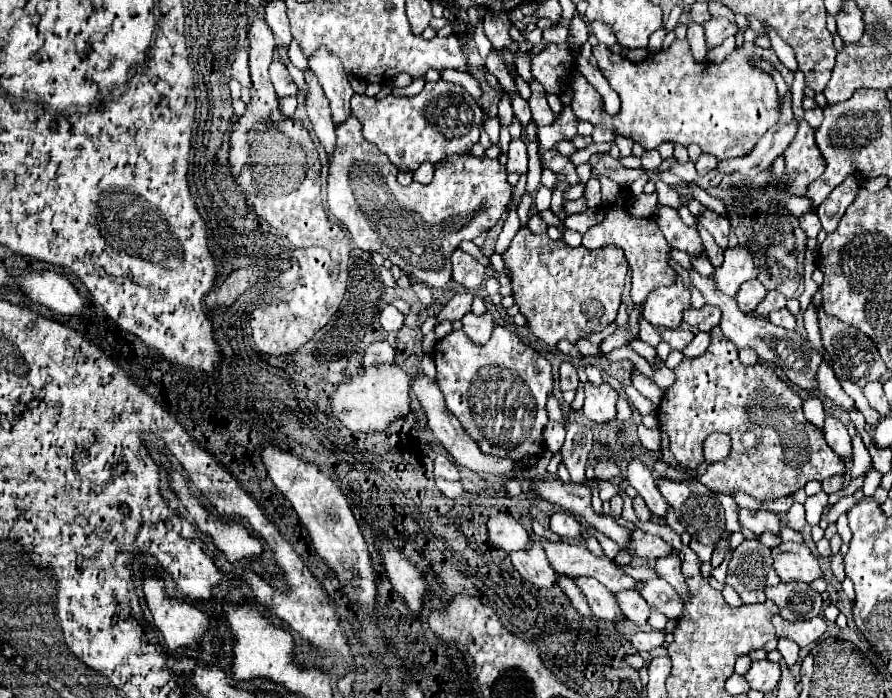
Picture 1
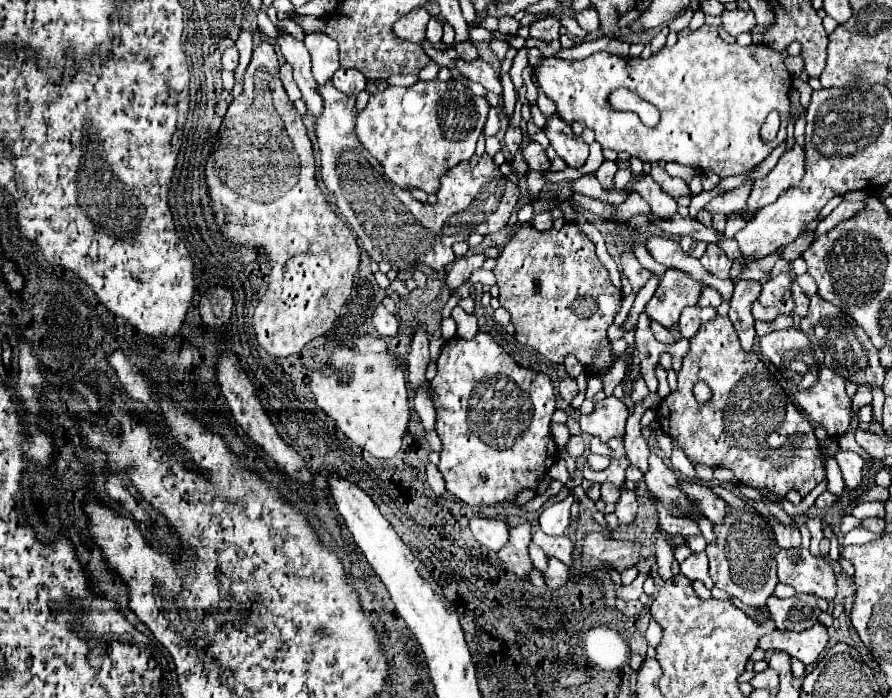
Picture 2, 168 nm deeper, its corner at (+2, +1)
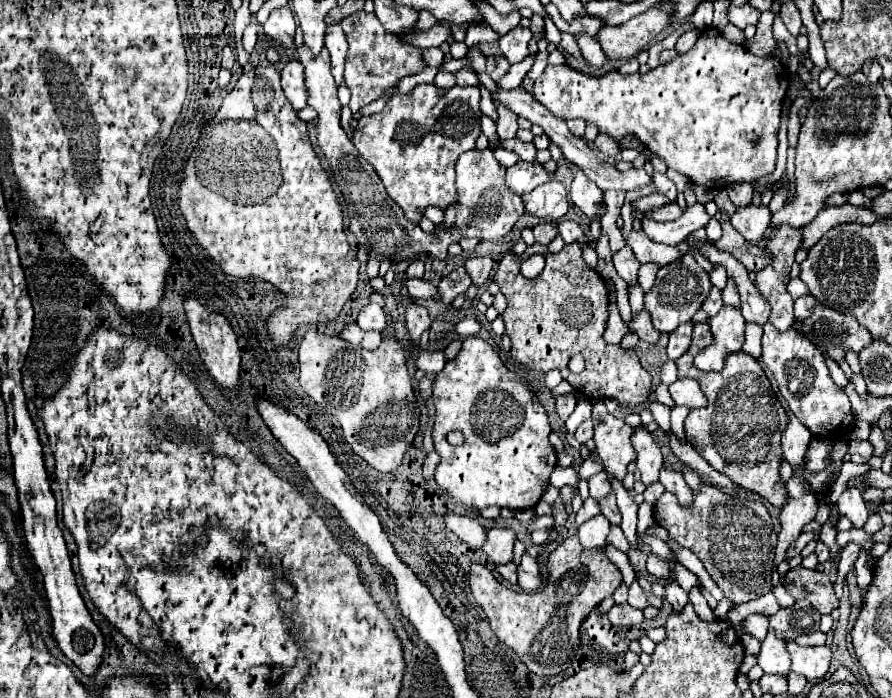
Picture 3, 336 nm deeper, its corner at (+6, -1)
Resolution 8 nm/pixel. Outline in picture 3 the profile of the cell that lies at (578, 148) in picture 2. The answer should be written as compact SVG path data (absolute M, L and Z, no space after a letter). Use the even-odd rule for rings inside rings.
M568 163L572 175L574 175L574 185L570 187L570 201L574 207L580 209L580 213L594 221L600 219L606 213L606 205L604 205L604 197L602 191L590 181L586 179L586 175L582 171L576 171L572 167L572 163Z

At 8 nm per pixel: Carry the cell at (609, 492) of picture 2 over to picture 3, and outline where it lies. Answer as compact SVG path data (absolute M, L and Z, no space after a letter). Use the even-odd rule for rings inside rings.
M604 471L592 475L588 479L588 489L590 489L590 497L594 497L594 499L600 499L600 497L608 495L612 491L610 481L608 481L608 475L604 475Z

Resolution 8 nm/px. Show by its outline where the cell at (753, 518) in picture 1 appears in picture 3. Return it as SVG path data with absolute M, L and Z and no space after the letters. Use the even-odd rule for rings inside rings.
M664 465L660 469L660 483L666 487L666 491L672 491L680 499L680 503L684 503L684 505L692 503L692 491L686 485L684 477L680 475L680 471L674 471L674 469Z

